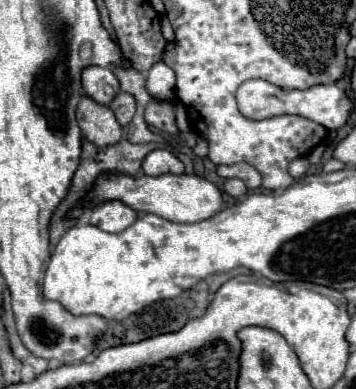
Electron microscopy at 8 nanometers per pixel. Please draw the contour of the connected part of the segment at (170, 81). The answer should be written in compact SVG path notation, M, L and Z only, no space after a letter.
M157 62L147 74L147 92L153 100L173 100L175 98L175 72L165 64Z

